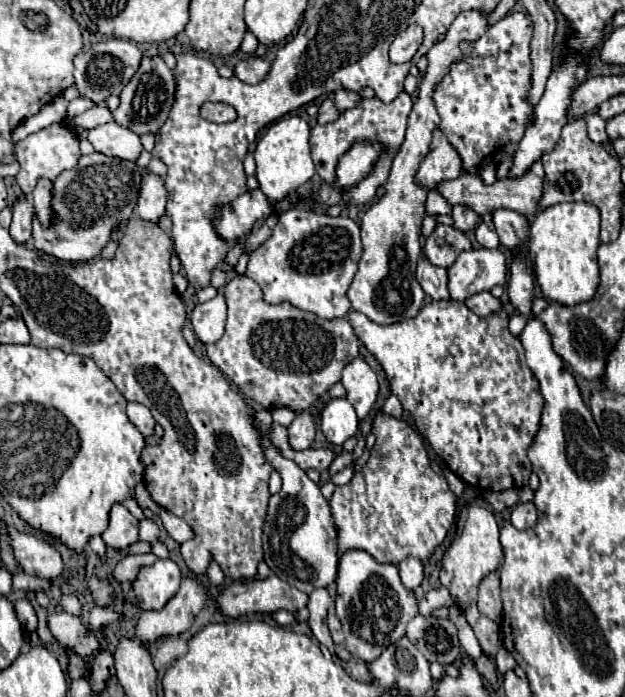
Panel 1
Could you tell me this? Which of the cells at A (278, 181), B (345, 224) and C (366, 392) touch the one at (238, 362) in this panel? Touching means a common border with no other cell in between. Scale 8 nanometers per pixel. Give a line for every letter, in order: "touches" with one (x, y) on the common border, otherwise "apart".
A: apart
B: touches (289, 302)
C: touches (346, 365)

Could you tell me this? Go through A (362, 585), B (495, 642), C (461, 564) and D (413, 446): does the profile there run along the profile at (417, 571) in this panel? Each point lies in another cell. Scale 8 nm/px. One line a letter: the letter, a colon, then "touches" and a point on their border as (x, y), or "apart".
A: touches (401, 581)
B: apart
C: apart
D: touches (410, 555)

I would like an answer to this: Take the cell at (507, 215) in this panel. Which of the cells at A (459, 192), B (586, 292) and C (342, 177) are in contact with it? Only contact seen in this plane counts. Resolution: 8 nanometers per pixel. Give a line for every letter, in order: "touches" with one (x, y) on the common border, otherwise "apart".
A: touches (511, 210)
B: touches (528, 234)
C: apart

